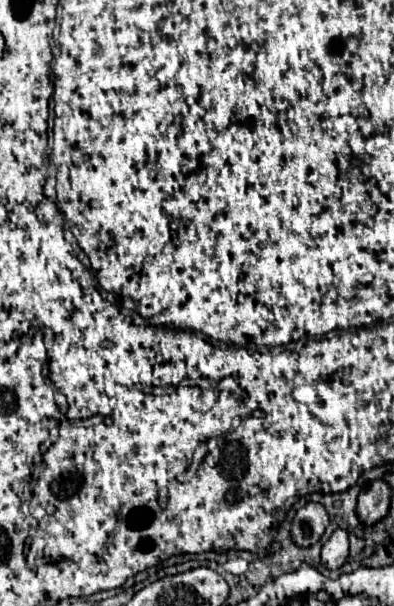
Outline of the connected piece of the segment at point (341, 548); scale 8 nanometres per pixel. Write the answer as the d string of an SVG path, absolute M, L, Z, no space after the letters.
M334 530L330 540L322 546L322 564L328 570L338 570L344 566L348 558L348 532L346 530Z

